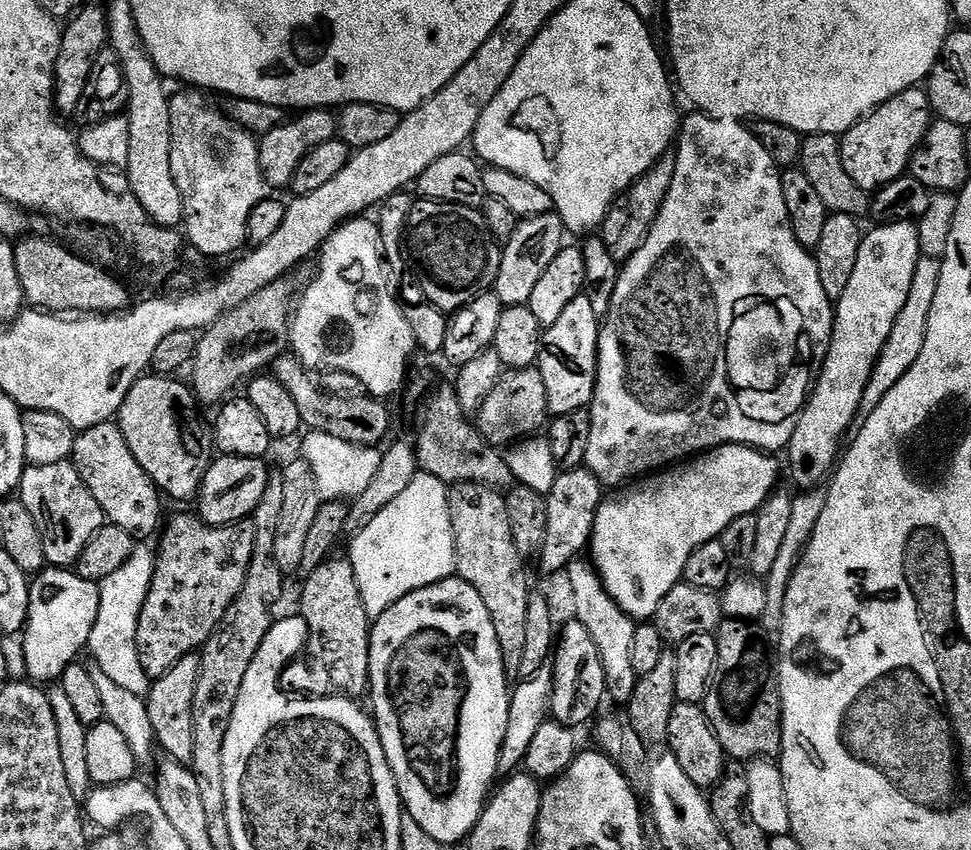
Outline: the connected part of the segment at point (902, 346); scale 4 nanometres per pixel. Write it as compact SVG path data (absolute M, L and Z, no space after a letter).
M921 256L918 266L914 266L914 282L910 282L910 295L906 297L906 306L902 306L902 314L894 322L894 330L890 330L890 338L886 338L886 346L882 346L882 354L877 358L870 382L862 394L860 416L874 414L874 406L898 386L898 381L914 362L918 362L918 354L922 354L922 345L926 343L926 322L930 322L930 310L934 307L934 294L938 291L938 278L942 278L940 260L929 256Z

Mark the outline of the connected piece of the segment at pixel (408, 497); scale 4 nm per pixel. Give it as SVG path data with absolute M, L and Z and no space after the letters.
M425 472L417 473L414 482L389 506L383 508L370 523L364 525L353 536L348 559L354 566L359 594L370 620L375 620L391 604L414 590L451 579L456 573L456 543L453 538L453 524L450 522L449 485Z

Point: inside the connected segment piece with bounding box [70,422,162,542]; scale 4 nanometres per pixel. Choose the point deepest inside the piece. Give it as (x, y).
(130, 499)

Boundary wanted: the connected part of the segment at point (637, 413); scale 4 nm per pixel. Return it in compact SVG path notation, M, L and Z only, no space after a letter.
M699 110L691 114L693 116L683 117L678 129L678 143L674 148L676 169L674 182L670 182L670 194L666 194L666 202L662 202L662 210L642 246L629 260L623 261L610 310L600 325L596 393L592 395L590 405L592 420L584 464L604 486L627 485L637 478L667 469L710 448L721 448L724 444L744 444L747 448L758 448L769 454L776 454L779 448L780 451L787 449L794 434L796 418L813 387L814 374L819 373L823 366L832 341L834 304L826 290L822 290L815 255L794 238L786 214L786 198L782 194L781 169L777 168L774 158L766 154L762 142L754 138L751 127L739 120L719 120L717 116L707 116Z

